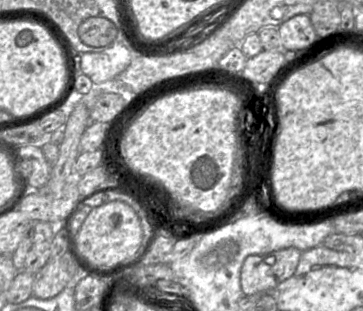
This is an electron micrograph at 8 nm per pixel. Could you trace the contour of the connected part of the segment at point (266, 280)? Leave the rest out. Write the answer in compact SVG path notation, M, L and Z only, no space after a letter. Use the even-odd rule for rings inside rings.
M288 247L268 254L249 255L241 269L243 294L271 293L281 282L294 274L301 254L301 250Z

